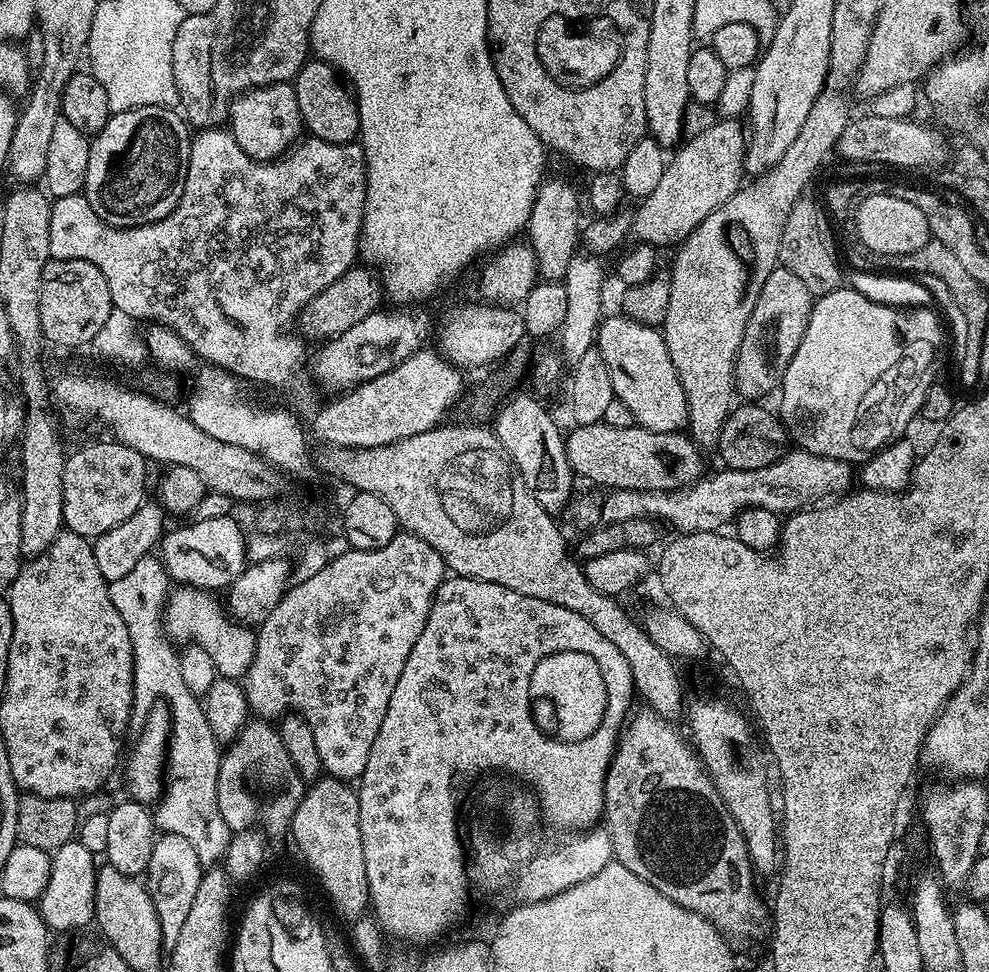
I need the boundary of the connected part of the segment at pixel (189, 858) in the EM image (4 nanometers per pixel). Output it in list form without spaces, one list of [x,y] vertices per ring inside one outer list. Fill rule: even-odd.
[[[167,834],[157,839],[154,850],[150,854],[146,887],[154,902],[165,949],[172,949],[178,942],[178,934],[182,931],[182,925],[186,923],[186,918],[190,914],[190,905],[194,902],[198,882],[204,873],[205,869],[198,862],[198,854],[194,854],[194,846],[190,846],[190,842]]]

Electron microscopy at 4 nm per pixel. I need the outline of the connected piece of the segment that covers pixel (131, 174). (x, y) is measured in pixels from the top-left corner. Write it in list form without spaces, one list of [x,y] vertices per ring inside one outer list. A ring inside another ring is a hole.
[[[146,106],[112,113],[106,126],[91,137],[88,145],[90,162],[86,166],[84,188],[90,206],[94,206],[96,213],[115,228],[137,228],[166,218],[182,198],[191,145],[192,136],[185,117],[172,108]]]

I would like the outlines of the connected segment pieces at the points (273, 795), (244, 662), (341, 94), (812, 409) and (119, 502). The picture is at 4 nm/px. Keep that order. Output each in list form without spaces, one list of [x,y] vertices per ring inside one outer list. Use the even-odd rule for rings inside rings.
[[[252,718],[245,724],[244,729],[237,734],[223,749],[220,765],[218,766],[218,810],[222,818],[228,823],[233,833],[243,832],[244,829],[253,827],[259,816],[265,816],[272,824],[287,825],[292,815],[298,810],[306,791],[306,782],[286,754],[286,746],[282,746],[282,738],[275,727],[272,728],[267,719]]]
[[[176,586],[168,593],[165,627],[173,641],[200,644],[210,654],[219,675],[226,680],[240,680],[247,676],[248,667],[256,657],[256,632],[251,627],[231,624],[225,609],[211,591],[191,586]]]
[[[319,58],[309,59],[300,68],[294,81],[298,110],[303,127],[313,137],[331,144],[350,144],[360,134],[360,111],[356,105],[355,91],[342,79],[331,64]]]
[[[841,286],[835,292],[828,292],[826,295],[819,297],[813,303],[812,313],[806,326],[806,334],[802,334],[802,342],[798,350],[794,350],[794,358],[790,358],[790,366],[786,366],[786,374],[778,389],[780,396],[780,408],[778,415],[791,439],[796,440],[803,451],[810,454],[818,454],[826,458],[838,458],[847,460],[849,464],[856,466],[868,459],[873,452],[891,444],[894,440],[899,440],[905,435],[904,431],[908,428],[908,423],[917,419],[922,398],[926,398],[926,390],[937,379],[936,376],[936,355],[940,352],[940,343],[946,340],[945,333],[940,333],[942,320],[935,311],[932,313],[931,307],[914,308],[911,310],[901,310],[892,308],[889,304],[879,304],[870,298],[863,297],[849,286]]]
[[[115,438],[84,444],[64,462],[62,494],[64,495],[64,528],[69,532],[95,538],[120,528],[130,514],[146,503],[144,467],[146,461],[138,450],[121,444]]]

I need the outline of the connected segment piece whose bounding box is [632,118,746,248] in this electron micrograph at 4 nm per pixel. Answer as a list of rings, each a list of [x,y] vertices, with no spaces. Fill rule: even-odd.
[[[722,118],[717,120],[718,122],[710,125],[702,132],[698,133],[688,144],[687,142],[678,150],[680,151],[676,156],[672,156],[666,170],[662,174],[662,179],[658,182],[657,189],[651,192],[651,194],[645,197],[639,204],[640,208],[633,213],[632,230],[633,237],[638,239],[641,243],[651,244],[655,248],[662,248],[662,246],[679,245],[683,243],[686,236],[692,233],[710,214],[718,208],[718,206],[724,205],[730,197],[738,192],[743,185],[742,178],[744,179],[744,156],[745,156],[745,141],[744,141],[744,126],[743,123],[736,118]]]

